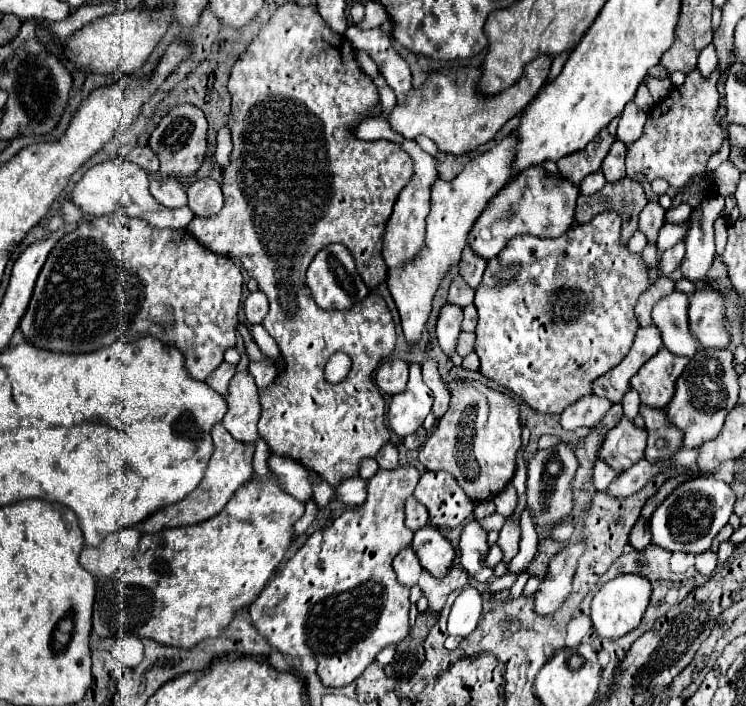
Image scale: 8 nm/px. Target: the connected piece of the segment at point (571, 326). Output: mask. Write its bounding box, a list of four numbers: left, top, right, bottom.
[475,211,649,413]

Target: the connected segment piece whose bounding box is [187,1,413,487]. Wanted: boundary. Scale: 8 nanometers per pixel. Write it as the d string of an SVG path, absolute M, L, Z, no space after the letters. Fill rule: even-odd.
M287 1L283 5L277 7L277 11L273 13L273 17L267 21L267 25L257 33L257 37L249 43L249 47L245 49L245 53L239 57L239 61L235 63L231 77L229 77L229 93L231 93L231 115L229 115L229 131L231 131L231 139L233 139L233 155L231 155L231 163L229 167L223 169L223 209L217 215L211 217L193 217L193 221L189 223L189 233L195 235L195 239L199 243L203 243L207 249L219 253L219 255L227 255L235 261L241 261L241 265L247 269L249 277L253 277L259 283L259 289L267 293L269 297L269 313L265 315L265 321L261 323L265 327L265 331L275 339L275 343L279 345L281 351L281 359L283 359L283 371L275 377L275 381L267 387L267 389L259 389L259 401L261 401L261 419L259 419L259 433L261 437L267 441L269 451L277 453L277 455L289 455L295 457L295 461L299 461L301 465L307 465L307 469L315 471L321 479L325 479L329 485L339 487L341 481L359 475L359 463L365 457L375 457L379 453L379 449L389 441L391 431L385 425L385 401L381 391L377 389L375 381L373 381L373 373L379 367L379 363L393 351L395 347L395 325L393 325L393 317L387 309L387 303L383 301L381 295L367 295L367 299L359 305L355 305L353 309L347 311L323 311L317 307L317 303L313 301L309 289L305 287L305 271L309 267L309 263L313 261L313 257L331 243L343 243L357 265L359 275L363 277L363 281L369 287L377 287L381 281L387 279L387 265L381 257L381 245L383 245L383 235L385 235L385 227L387 227L387 219L391 217L395 199L399 195L399 191L409 183L409 179L413 177L413 159L397 145L391 141L359 141L357 137L353 137L349 133L349 123L365 117L369 113L369 109L373 109L373 105L379 99L379 91L373 83L373 79L369 75L365 75L361 71L361 67L355 61L355 53L351 49L351 43L343 37L333 33L327 23L321 19L319 11L315 5L309 7L301 7L293 1ZM337 351L343 351L351 357L353 365L351 371L347 373L347 377L333 385L329 381L325 381L323 377L323 369L329 361L329 357Z

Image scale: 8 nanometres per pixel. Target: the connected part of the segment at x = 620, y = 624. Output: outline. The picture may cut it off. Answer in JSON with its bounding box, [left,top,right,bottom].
[591,573,651,639]

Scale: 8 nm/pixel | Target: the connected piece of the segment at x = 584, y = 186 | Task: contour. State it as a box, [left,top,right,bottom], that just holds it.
[579,171,607,195]

